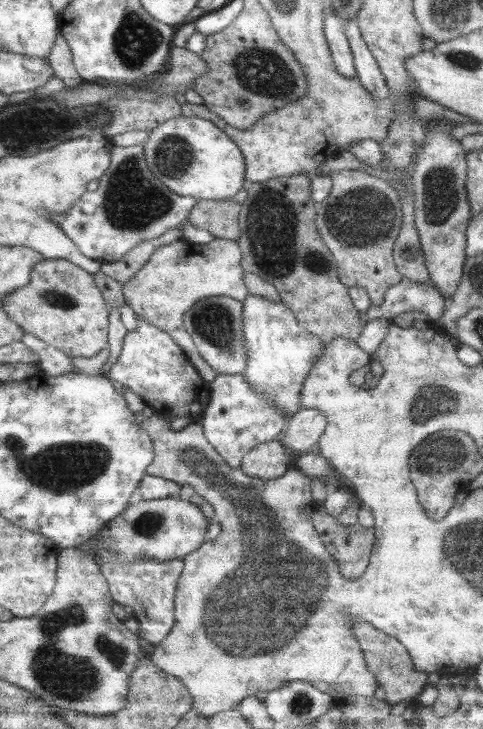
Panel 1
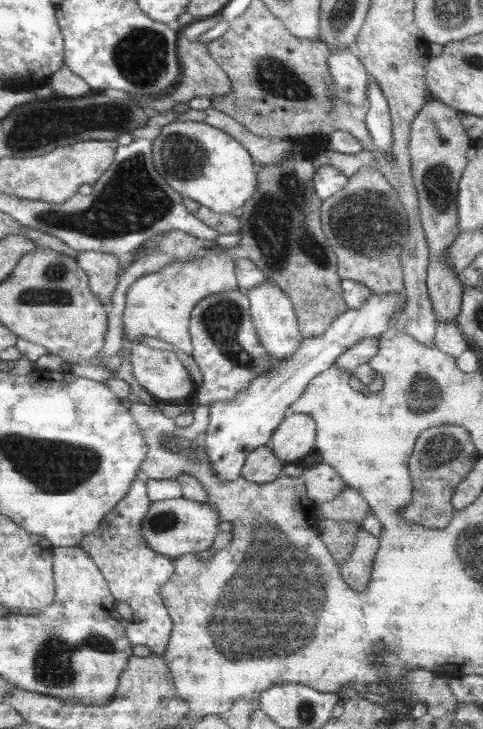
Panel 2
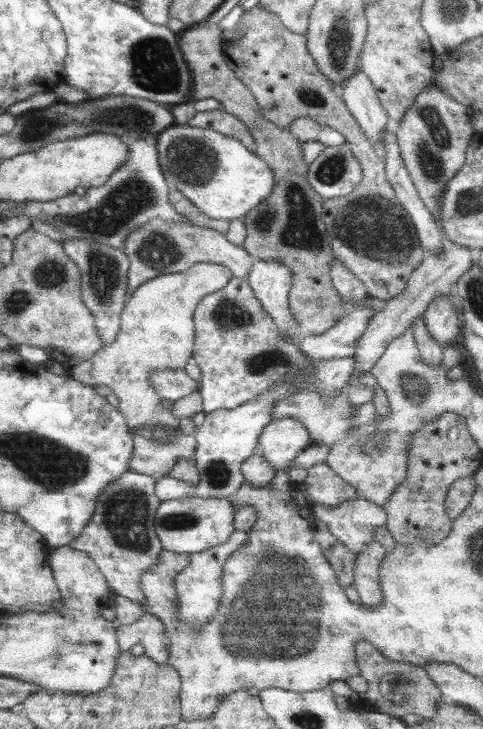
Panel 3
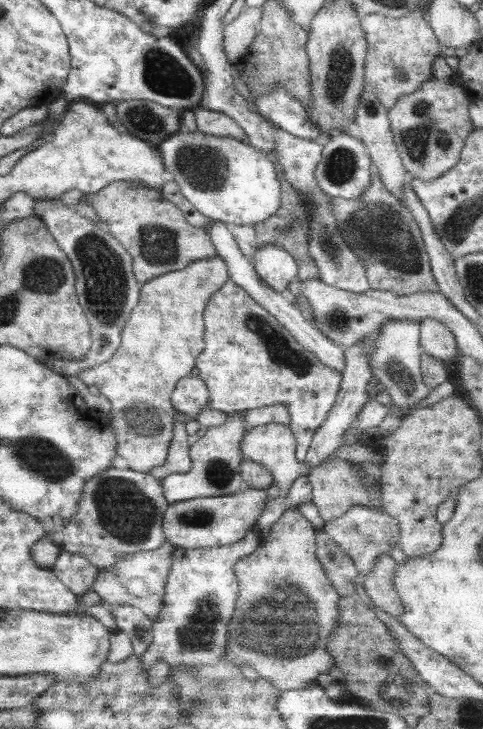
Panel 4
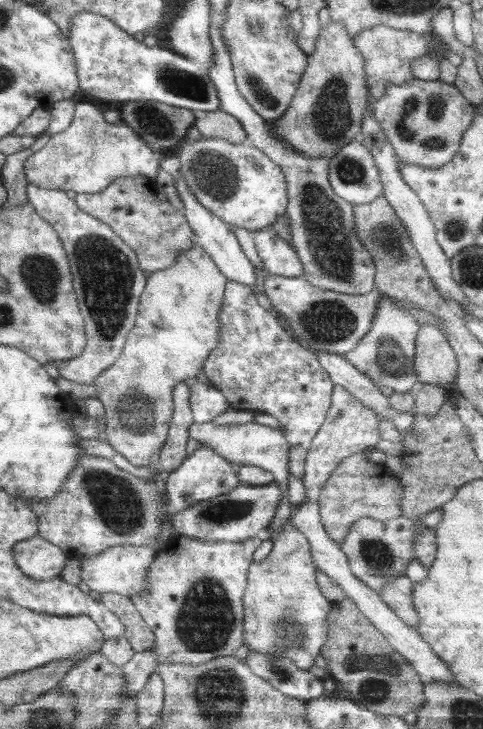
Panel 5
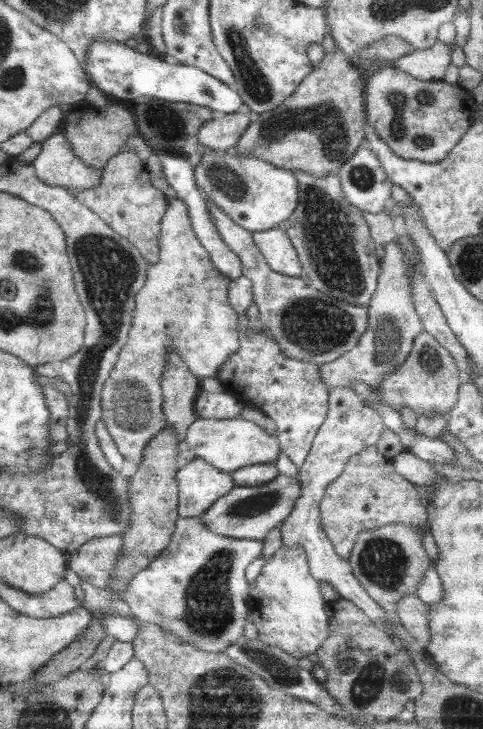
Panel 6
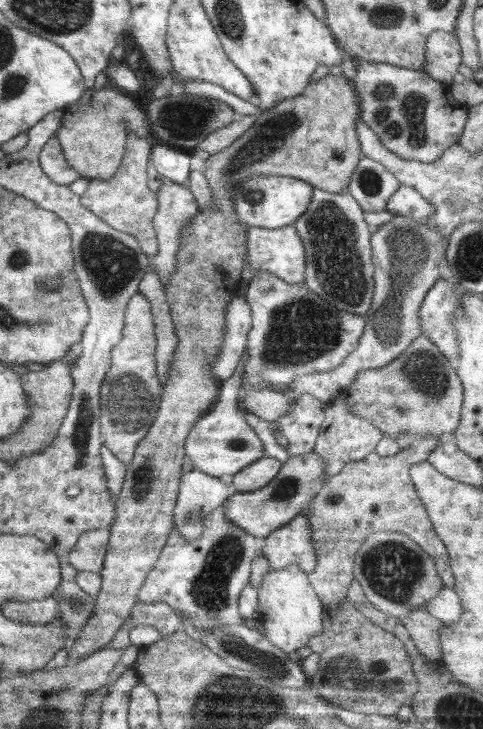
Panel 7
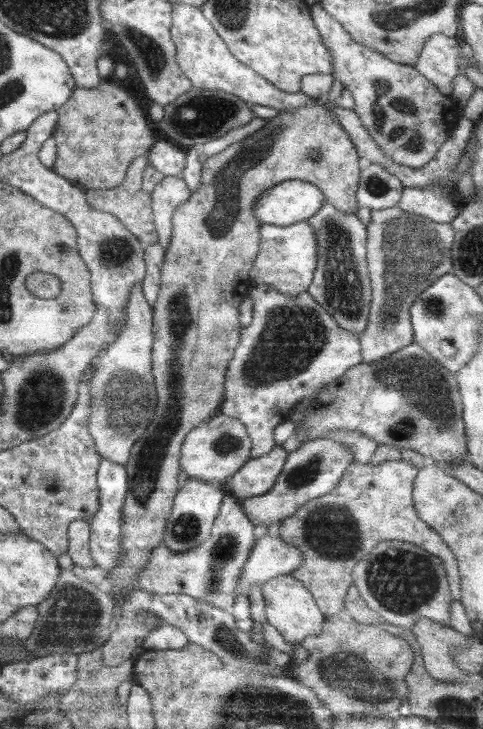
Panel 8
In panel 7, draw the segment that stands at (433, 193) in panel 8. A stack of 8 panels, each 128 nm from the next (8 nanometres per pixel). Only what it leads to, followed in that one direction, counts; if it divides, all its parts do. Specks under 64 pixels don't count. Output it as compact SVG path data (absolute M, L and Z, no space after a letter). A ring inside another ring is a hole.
M401 185L386 204L386 211L420 221L432 216L434 208L411 187Z

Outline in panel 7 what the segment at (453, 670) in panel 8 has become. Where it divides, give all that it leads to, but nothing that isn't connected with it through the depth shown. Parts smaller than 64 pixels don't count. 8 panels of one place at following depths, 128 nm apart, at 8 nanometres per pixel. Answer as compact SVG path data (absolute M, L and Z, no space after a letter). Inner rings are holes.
M415 608L406 618L402 619L402 624L406 627L420 654L430 663L441 663L439 636L445 624L427 610L419 608Z

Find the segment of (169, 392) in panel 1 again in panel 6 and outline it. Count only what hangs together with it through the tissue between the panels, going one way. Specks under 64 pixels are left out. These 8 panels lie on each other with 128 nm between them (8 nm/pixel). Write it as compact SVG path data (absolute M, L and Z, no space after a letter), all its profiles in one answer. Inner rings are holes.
M201 390L194 402L195 412L203 419L231 419L241 416L244 404L228 392L210 393Z

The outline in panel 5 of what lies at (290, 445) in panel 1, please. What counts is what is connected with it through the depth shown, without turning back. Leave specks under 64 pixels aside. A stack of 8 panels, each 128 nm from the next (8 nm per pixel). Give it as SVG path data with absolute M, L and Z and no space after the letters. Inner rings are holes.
M213 421L203 423L192 423L190 426L189 435L190 439L198 441L202 446L213 449L220 456L223 456L226 460L229 460L233 464L244 465L250 464L266 469L271 472L280 488L282 489L281 496L276 514L274 515L271 525L265 533L261 534L262 539L270 539L273 541L277 534L282 530L282 527L290 519L292 513L292 505L288 498L288 477L289 472L289 448L288 441L284 439L284 433L280 428L272 428L264 426L254 421L243 424L230 424L230 425L218 425Z

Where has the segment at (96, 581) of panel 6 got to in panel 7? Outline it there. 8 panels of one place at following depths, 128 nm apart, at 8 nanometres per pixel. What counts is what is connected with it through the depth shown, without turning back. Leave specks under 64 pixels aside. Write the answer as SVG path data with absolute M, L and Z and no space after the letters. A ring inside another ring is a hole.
M108 527L82 532L69 552L68 563L78 571L99 574L103 567L109 536Z

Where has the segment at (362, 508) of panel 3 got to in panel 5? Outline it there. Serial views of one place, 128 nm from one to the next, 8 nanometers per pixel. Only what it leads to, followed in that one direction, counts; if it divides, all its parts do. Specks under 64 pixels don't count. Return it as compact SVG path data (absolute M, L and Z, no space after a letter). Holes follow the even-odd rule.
M404 515L384 521L366 516L359 518L349 528L348 534L340 542L340 548L348 557L352 574L380 595L393 576L405 574L408 564L417 559L413 543L417 530L421 530L418 524Z

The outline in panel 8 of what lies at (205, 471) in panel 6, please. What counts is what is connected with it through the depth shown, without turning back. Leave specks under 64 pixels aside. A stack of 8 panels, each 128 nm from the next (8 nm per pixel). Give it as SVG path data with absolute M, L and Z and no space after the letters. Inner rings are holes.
M189 478L186 485L176 493L170 516L166 521L163 545L172 552L185 552L206 542L212 532L213 522L218 516L222 499L228 492L226 483L207 483Z

